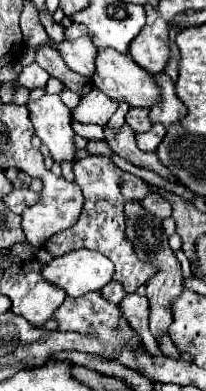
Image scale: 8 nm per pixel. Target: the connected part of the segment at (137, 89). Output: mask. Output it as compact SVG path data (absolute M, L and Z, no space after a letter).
M100 50L96 56L96 72L92 76L92 82L112 100L126 102L128 106L144 106L152 108L160 102L162 92L156 84L154 76L146 72L142 66L136 66L136 62L128 54L118 54L116 50Z

